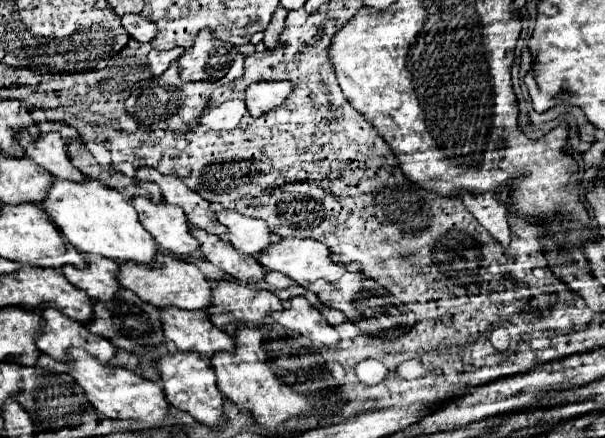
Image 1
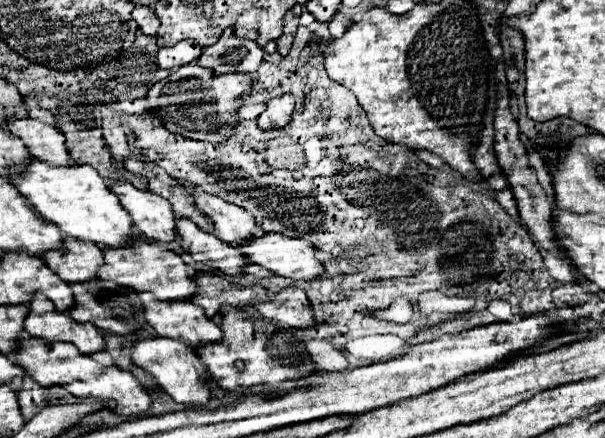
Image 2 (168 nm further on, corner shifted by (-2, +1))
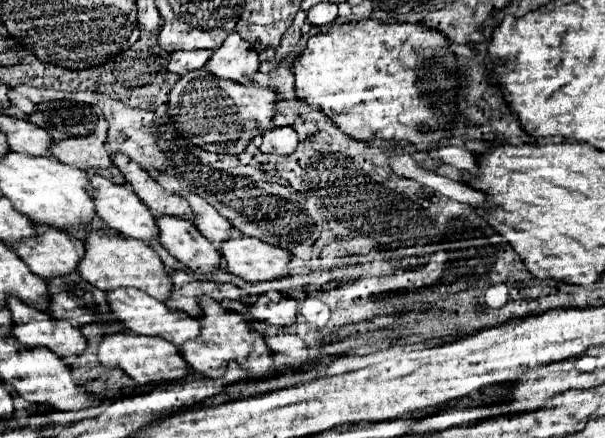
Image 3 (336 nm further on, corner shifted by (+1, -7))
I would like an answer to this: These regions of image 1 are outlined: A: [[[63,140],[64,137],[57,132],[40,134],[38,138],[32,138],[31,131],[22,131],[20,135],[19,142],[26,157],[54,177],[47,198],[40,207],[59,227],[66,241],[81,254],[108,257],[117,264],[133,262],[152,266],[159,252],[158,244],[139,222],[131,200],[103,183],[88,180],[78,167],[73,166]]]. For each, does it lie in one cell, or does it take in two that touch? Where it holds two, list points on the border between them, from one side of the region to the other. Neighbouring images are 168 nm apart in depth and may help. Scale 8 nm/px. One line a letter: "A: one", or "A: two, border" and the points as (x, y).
A: two, border (54, 178), (64, 178), (75, 182), (85, 182), (87, 179)

